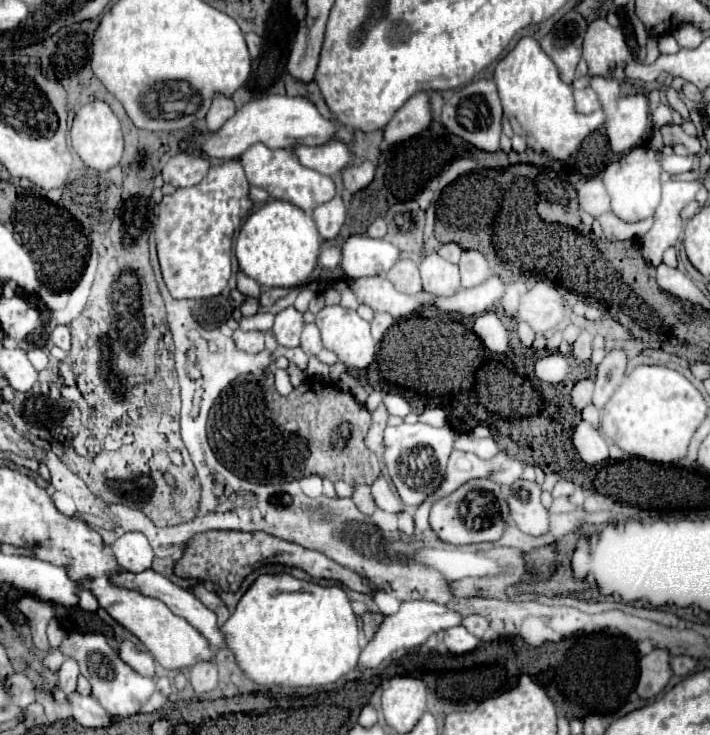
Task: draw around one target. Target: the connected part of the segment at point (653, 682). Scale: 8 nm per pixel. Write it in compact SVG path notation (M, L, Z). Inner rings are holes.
M654 648L640 660L640 682L636 692L640 698L658 696L672 676L670 652L666 648Z

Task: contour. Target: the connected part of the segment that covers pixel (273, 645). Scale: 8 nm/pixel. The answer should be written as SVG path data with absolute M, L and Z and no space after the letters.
M286 572L262 574L240 598L236 610L222 626L226 634L226 644L234 652L244 674L256 684L288 684L288 686L324 686L340 676L352 672L358 664L360 644L356 614L352 612L350 598L344 588L320 586L314 582L298 580Z

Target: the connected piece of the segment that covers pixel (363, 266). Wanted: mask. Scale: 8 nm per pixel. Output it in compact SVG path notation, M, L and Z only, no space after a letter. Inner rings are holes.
M352 234L342 244L342 270L348 278L386 274L398 260L398 248L386 240L366 234Z

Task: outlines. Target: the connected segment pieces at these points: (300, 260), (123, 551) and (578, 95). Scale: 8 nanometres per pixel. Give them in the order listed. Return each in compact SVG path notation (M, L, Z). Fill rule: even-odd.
M272 200L248 216L236 238L234 254L238 258L240 270L260 286L290 288L310 276L318 262L318 248L320 238L312 216L290 202Z
M126 532L122 534L114 544L112 552L118 560L118 564L126 570L132 570L138 574L140 570L148 570L154 558L154 552L146 540L144 534L140 532Z
M590 86L584 90L574 90L574 102L576 102L576 110L582 114L592 114L600 108L600 100Z

